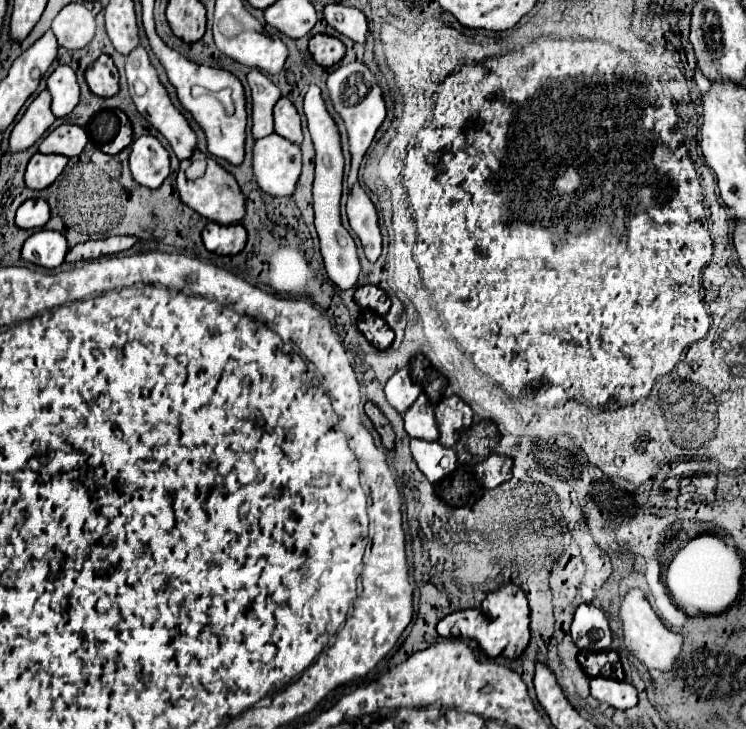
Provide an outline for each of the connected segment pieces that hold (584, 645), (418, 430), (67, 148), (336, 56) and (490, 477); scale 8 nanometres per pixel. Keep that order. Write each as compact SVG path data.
M579 604L571 624L571 636L581 650L605 650L611 644L611 628L607 614L593 604Z
M421 394L415 404L405 412L405 430L411 438L439 440L439 428L435 422L433 404L425 394Z
M61 124L39 146L41 154L61 154L67 158L79 156L87 144L87 134L81 126Z
M315 34L311 40L309 40L309 52L313 56L313 60L319 64L319 66L333 66L337 64L343 56L345 56L345 44L333 36L327 36L327 34Z
M491 454L487 460L475 466L475 474L487 488L495 488L511 478L513 460L509 456Z

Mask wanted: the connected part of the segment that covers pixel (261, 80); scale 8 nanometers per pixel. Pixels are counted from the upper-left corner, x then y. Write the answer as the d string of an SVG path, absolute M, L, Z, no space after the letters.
M259 70L247 74L253 100L253 138L265 138L273 134L273 106L281 98L279 88Z

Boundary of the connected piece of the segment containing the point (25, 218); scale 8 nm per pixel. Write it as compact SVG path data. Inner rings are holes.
M31 198L27 202L23 202L23 206L19 206L15 222L19 228L41 228L49 222L51 212L49 212L49 204L43 198Z

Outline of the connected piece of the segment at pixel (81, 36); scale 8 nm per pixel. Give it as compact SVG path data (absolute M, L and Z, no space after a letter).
M73 2L57 14L51 30L57 36L59 46L69 50L81 50L95 36L95 18L83 4Z

